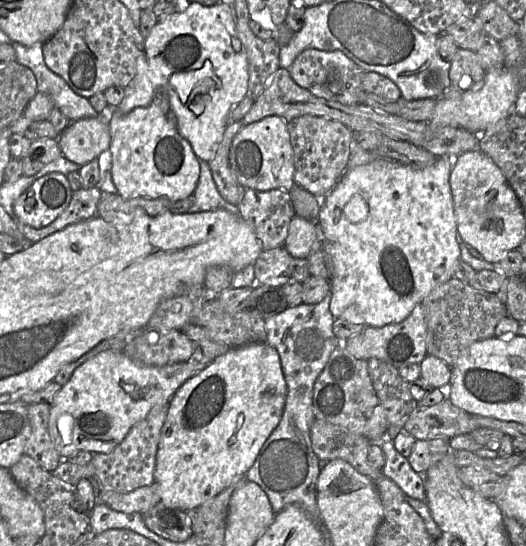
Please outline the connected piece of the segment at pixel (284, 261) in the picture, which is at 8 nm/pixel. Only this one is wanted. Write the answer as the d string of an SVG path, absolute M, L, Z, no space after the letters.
M286 248L263 250L254 262L255 285L283 286L291 278L293 257Z

